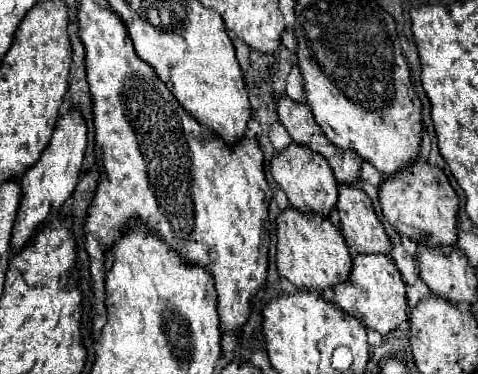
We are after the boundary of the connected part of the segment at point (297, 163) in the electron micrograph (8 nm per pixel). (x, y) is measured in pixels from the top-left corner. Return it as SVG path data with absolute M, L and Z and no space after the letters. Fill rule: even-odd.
M291 144L271 160L271 174L275 182L281 186L281 190L287 194L291 206L303 214L317 214L317 216L329 216L335 210L337 204L337 178L333 176L333 170L329 168L327 160L313 152L307 146Z

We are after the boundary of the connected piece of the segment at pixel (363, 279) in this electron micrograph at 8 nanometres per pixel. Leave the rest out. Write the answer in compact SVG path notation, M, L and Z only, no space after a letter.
M357 254L357 256L353 256L353 270L351 270L349 280L345 284L335 286L333 292L335 292L335 304L343 312L359 318L369 330L375 330L381 336L387 336L401 322L405 322L409 318L403 276L397 270L395 262L385 254Z

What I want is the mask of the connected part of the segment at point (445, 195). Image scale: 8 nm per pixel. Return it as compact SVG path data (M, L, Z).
M421 162L411 164L381 184L379 204L383 208L383 216L399 234L413 238L417 244L427 244L429 248L457 248L459 198L443 170Z

